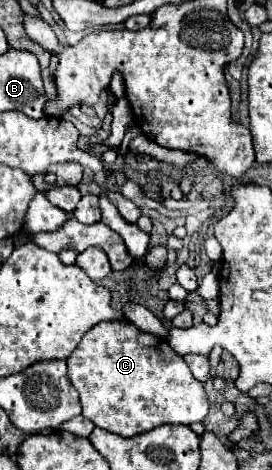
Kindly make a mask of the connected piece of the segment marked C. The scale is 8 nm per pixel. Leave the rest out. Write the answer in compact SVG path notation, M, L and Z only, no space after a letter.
M108 320L96 324L76 346L76 350L70 354L66 362L68 362L68 378L80 394L82 416L92 420L98 428L120 434L124 438L144 434L164 424L202 422L208 414L208 400L204 386L200 380L194 378L184 358L176 354L164 338L160 340L158 336L136 328L128 320Z

